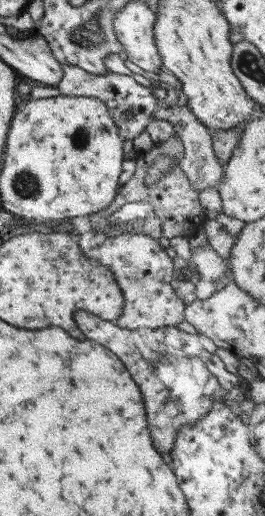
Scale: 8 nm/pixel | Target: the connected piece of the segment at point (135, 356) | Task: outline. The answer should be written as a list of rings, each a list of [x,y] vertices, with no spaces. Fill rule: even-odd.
[[[76,311],[74,321],[80,331],[108,347],[112,353],[124,361],[128,373],[136,381],[142,391],[148,425],[152,431],[152,441],[159,453],[169,453],[174,447],[175,437],[184,424],[194,425],[203,415],[206,415],[218,398],[204,394],[206,376],[214,377],[218,387],[225,389],[225,399],[244,400],[249,389],[247,381],[238,373],[230,373],[224,362],[215,352],[204,350],[200,337],[176,328],[142,328],[141,330],[126,329],[115,322],[94,317],[86,311]]]

